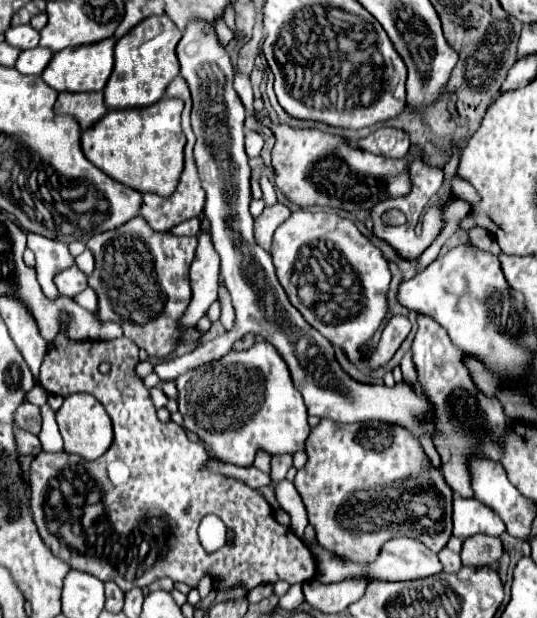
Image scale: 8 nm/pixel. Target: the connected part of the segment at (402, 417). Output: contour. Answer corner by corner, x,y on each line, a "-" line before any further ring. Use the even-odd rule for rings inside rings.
189,24
177,46
177,58
181,62
181,76
187,80
193,98
191,126
197,136
193,154
199,180
207,196
203,214
211,222
213,246
221,258
221,282
231,294
235,324
227,334
197,346
193,352
155,364
153,372
161,380
175,380
189,368
219,360
231,350
235,340
245,334
253,334
261,336
265,342
275,346
277,352
281,352
281,358
291,372
291,380
303,394
311,416
331,418
333,422
343,424
379,420
401,426
415,438
421,436
421,430
431,438
433,424
425,414
429,414
433,406
429,404
425,392
405,380
389,388
385,384
361,384
347,376
335,360
331,342
309,326
299,310
291,306
275,276
271,256
255,242
253,216
249,214
251,170
245,154
245,108
233,90
233,66
225,48
217,40
215,28
209,28
209,24
-
209,64
215,64
221,72
199,72
199,68

